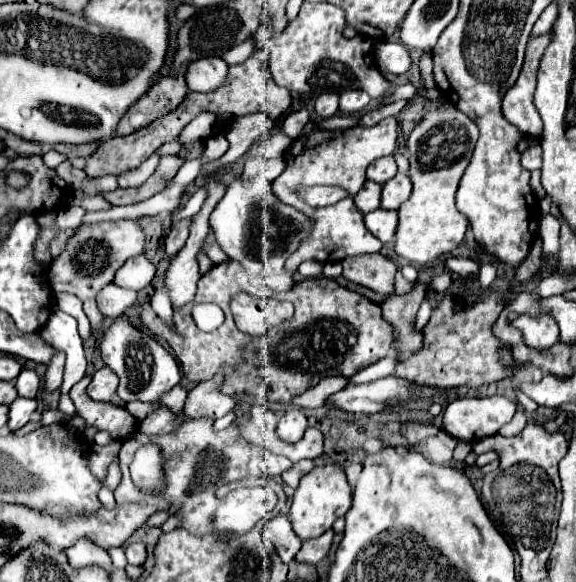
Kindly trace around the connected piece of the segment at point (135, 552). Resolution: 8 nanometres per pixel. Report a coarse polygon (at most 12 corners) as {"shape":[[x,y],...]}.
{"shape":[[141,542],[127,546],[129,564],[145,564],[147,552]]}

